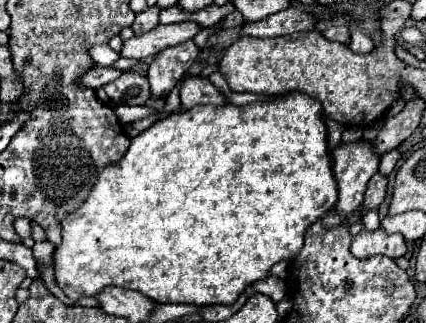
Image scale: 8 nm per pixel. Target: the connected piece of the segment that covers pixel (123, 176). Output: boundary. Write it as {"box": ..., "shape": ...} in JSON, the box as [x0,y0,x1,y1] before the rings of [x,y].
{"box":[53,93,337,307],"shape":[[[293,93],[267,103],[253,103],[245,107],[197,105],[185,113],[173,113],[165,119],[159,119],[147,131],[131,139],[131,147],[127,149],[127,155],[123,155],[121,161],[105,165],[85,203],[61,221],[61,245],[57,245],[53,253],[55,281],[63,289],[63,293],[75,301],[79,297],[99,295],[105,287],[115,285],[123,289],[135,289],[147,295],[149,299],[153,299],[155,303],[189,303],[199,307],[217,305],[217,303],[229,305],[237,301],[243,289],[247,289],[259,279],[265,279],[275,263],[297,255],[297,251],[301,251],[303,247],[305,229],[313,221],[323,217],[335,205],[335,201],[337,201],[337,183],[331,173],[327,127],[323,123],[321,105],[317,105],[315,99],[309,99],[309,95]]]}

